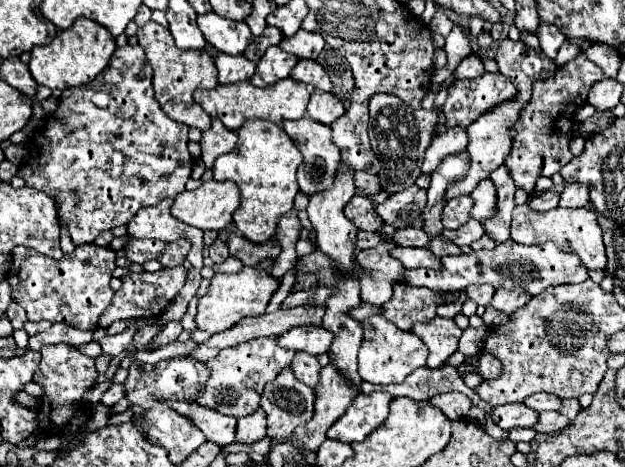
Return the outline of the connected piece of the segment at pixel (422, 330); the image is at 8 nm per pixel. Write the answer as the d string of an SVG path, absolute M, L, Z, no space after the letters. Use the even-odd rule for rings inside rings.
M433 317L429 323L417 323L413 325L411 331L429 349L429 357L427 357L429 369L441 367L447 361L447 357L451 357L457 351L457 343L463 333L453 319L445 319L445 317Z

